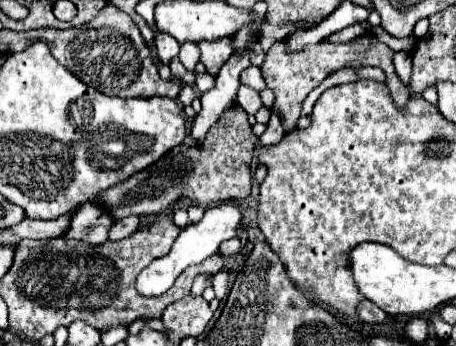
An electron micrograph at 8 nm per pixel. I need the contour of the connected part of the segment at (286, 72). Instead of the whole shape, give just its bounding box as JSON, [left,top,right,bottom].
[261,32,411,132]

